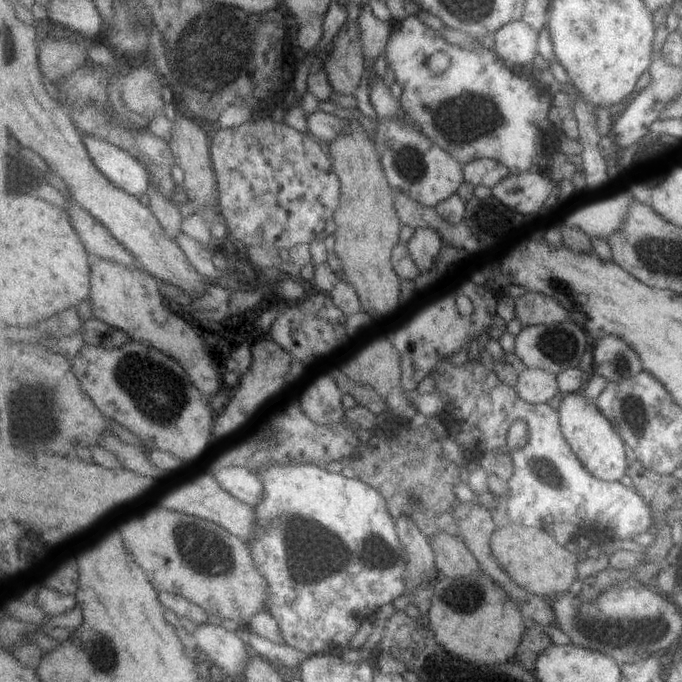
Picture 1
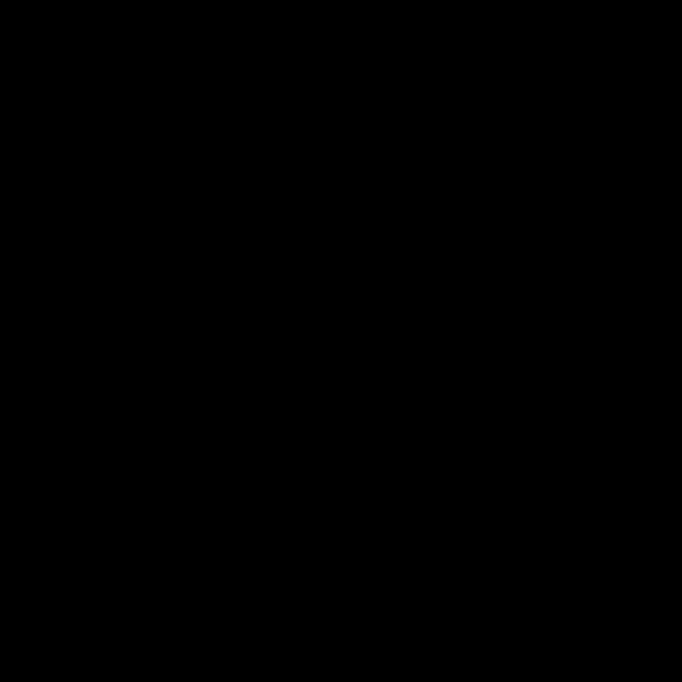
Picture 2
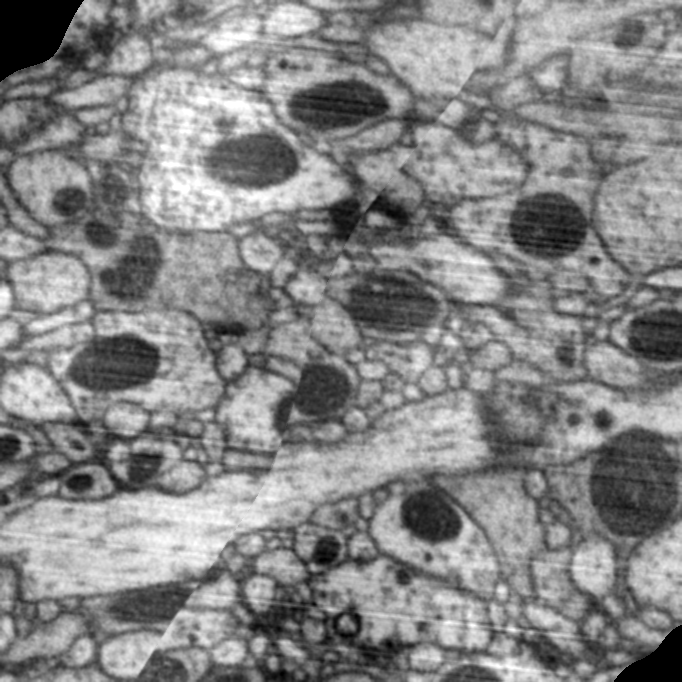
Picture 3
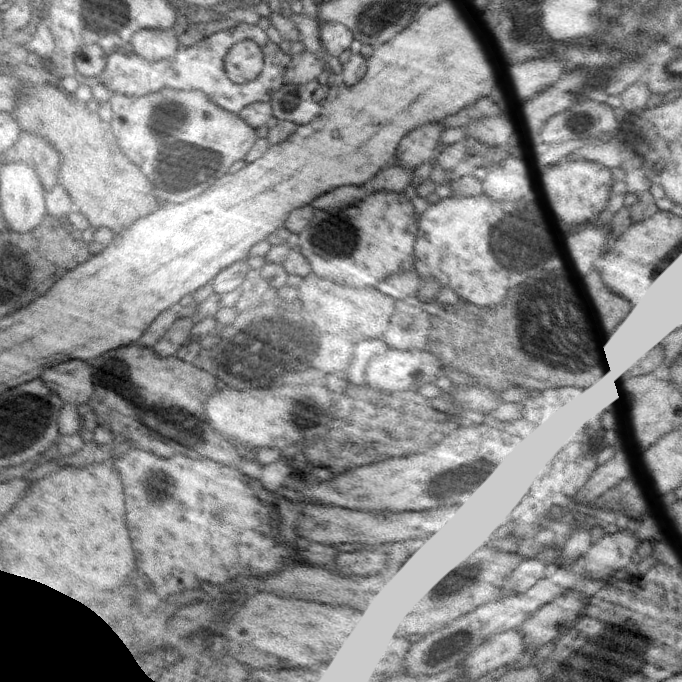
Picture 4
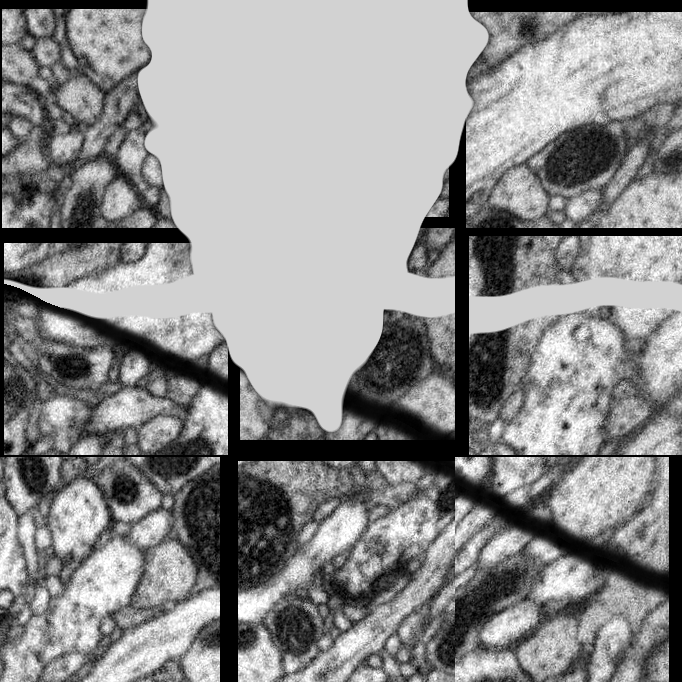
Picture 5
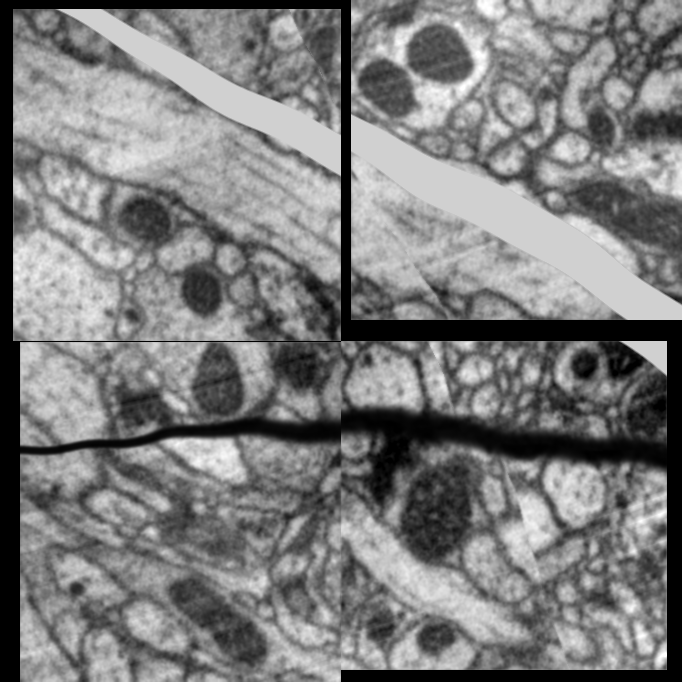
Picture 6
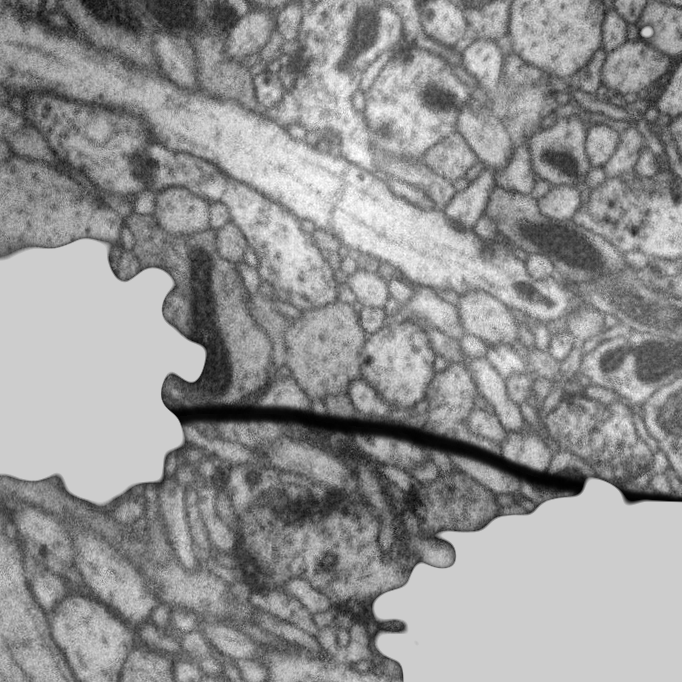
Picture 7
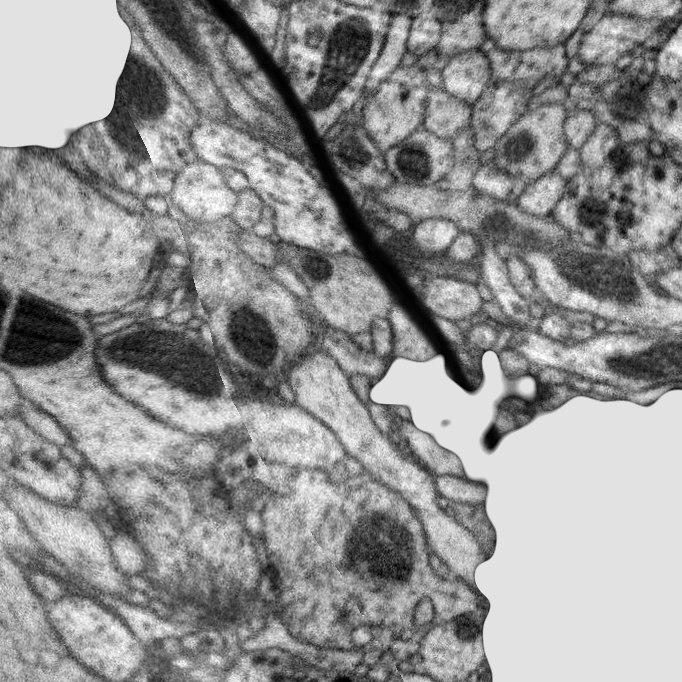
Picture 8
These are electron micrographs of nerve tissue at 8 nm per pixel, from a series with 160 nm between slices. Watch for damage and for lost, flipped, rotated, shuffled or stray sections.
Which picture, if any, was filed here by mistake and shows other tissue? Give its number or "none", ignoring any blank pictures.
none

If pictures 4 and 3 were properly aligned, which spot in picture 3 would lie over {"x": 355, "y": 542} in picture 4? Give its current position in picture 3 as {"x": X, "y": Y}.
{"x": 386, "y": 147}

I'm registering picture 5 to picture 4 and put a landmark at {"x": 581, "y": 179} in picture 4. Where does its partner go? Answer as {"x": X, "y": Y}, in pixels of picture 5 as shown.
{"x": 67, "y": 498}

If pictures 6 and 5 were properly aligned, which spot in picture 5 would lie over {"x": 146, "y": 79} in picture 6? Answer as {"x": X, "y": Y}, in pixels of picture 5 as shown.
{"x": 555, "y": 40}

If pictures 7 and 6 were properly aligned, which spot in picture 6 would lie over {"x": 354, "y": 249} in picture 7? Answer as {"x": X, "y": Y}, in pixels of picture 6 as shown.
{"x": 359, "y": 264}

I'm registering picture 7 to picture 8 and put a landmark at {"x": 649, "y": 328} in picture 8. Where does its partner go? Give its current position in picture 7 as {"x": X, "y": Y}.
{"x": 653, "y": 326}

